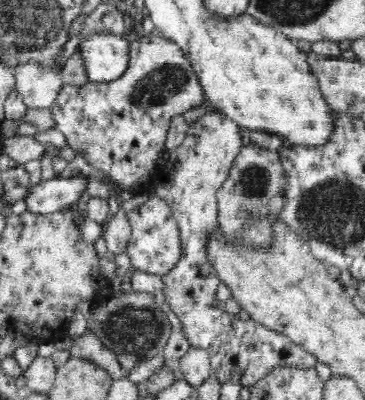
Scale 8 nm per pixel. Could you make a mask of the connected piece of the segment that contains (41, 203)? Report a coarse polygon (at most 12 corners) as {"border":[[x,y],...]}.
{"border":[[79,173],[33,183],[24,198],[35,216],[65,211],[87,185]]}

